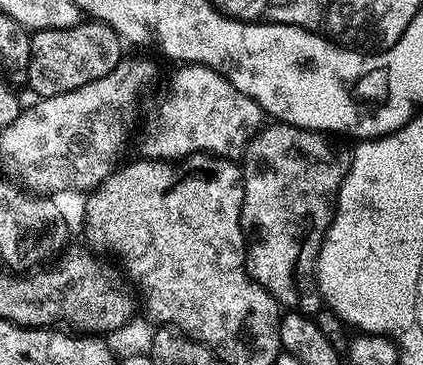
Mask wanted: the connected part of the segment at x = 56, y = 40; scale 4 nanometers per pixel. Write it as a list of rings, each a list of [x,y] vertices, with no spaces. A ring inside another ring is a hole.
[[[83,20],[72,28],[35,30],[30,34],[25,85],[31,86],[38,98],[51,98],[84,88],[84,84],[100,80],[100,76],[108,76],[108,72],[116,68],[116,64],[124,57],[122,46],[123,39],[104,22]]]

